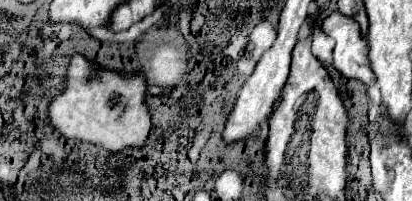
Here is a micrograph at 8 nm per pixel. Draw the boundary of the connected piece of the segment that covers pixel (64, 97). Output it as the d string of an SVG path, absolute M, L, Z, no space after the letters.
M73 55L67 69L65 91L51 101L51 123L69 139L81 139L105 147L107 151L121 151L125 147L141 147L149 135L151 117L147 105L143 105L145 81L143 77L121 77L115 71L107 71L95 63L89 63L83 55Z

